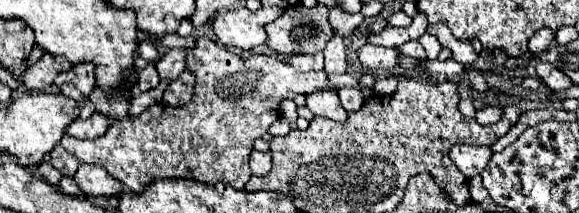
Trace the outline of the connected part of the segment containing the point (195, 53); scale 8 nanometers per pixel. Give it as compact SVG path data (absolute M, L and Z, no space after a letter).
M197 38L193 48L185 48L187 54L187 68L195 76L195 92L191 102L183 106L169 106L169 104L153 104L153 110L145 110L141 116L123 118L131 108L131 90L125 98L117 98L117 94L105 96L103 90L93 88L89 100L97 106L97 112L103 116L117 116L117 122L109 126L109 130L101 138L93 140L77 140L69 134L61 138L61 146L69 150L69 154L77 156L79 162L103 166L113 178L123 182L129 190L141 190L149 182L157 178L191 178L209 184L231 184L235 190L243 190L247 180L251 178L249 170L249 152L253 150L253 140L261 138L267 128L279 116L279 104L285 98L293 98L297 94L311 94L321 88L333 88L327 82L325 72L295 72L291 66L281 62L275 56L251 56L243 60L239 54L217 46L211 38Z

